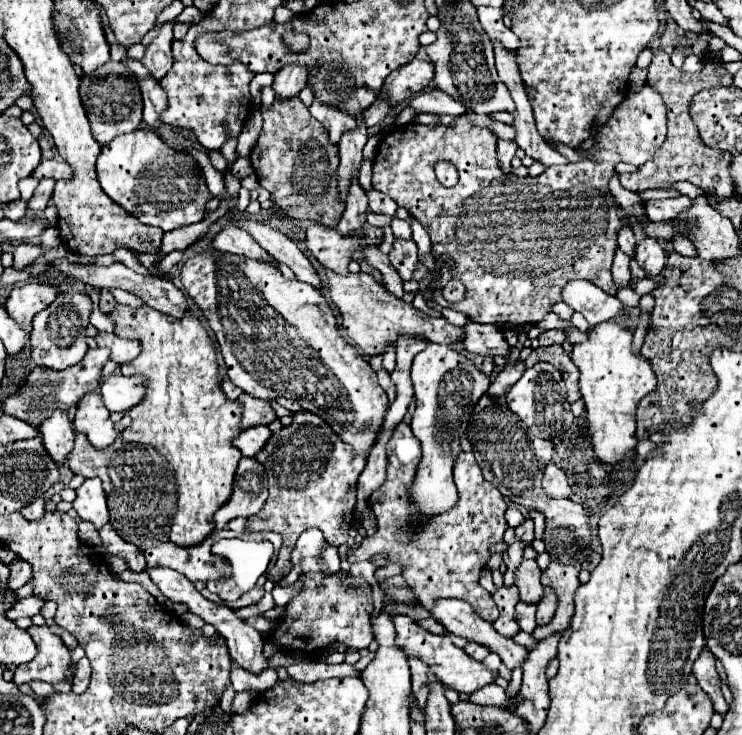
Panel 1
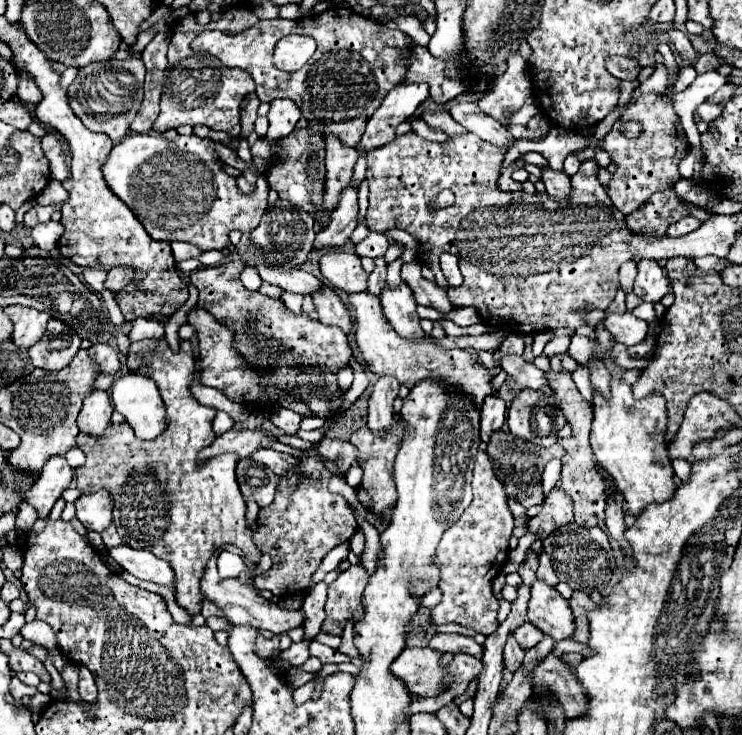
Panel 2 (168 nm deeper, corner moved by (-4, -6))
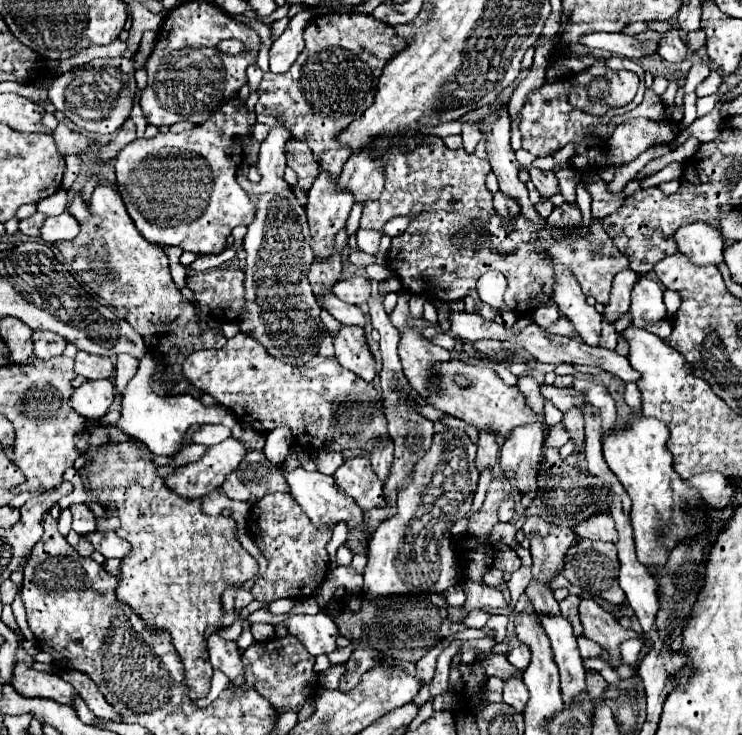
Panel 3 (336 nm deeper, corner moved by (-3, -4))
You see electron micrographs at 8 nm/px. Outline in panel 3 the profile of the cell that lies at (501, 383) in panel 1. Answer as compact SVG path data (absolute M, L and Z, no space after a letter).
M480 431L480 435L478 435L476 467L482 469L482 467L494 467L494 465L498 465L498 455L500 455L500 447L496 443L496 435Z

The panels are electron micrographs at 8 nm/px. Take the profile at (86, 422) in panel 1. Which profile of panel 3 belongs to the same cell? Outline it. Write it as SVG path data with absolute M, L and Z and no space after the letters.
M110 379L88 381L78 387L70 399L76 413L86 417L88 421L98 421L108 413L108 407L114 401L114 385Z

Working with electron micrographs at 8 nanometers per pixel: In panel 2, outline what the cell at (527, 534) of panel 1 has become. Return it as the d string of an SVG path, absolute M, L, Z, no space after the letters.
M527 553L527 561L525 561L525 563L519 567L519 575L521 575L521 579L523 579L523 583L525 583L525 585L529 585L529 587L533 585L537 567L539 567L537 553Z

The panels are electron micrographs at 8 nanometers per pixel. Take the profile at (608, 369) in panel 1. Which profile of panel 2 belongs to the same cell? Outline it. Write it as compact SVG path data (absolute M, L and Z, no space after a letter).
M611 379L611 399L605 401L603 395L595 395L595 417L591 427L591 449L595 453L597 463L609 473L615 481L615 487L625 497L627 515L637 517L647 505L663 503L675 493L675 475L671 467L671 459L667 457L667 441L665 441L665 427L667 427L667 407L663 395L647 395L645 399L633 399L631 385L623 383L623 379Z

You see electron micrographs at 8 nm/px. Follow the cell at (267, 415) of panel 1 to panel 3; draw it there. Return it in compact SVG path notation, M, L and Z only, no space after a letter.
M230 437L208 447L198 461L178 467L174 473L166 475L164 481L182 497L202 497L222 485L228 473L232 473L244 459L244 455L244 441Z

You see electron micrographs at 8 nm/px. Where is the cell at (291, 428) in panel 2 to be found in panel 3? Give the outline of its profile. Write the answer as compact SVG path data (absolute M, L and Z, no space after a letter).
M280 425L274 429L274 433L268 433L264 455L276 467L280 461L286 459L290 447L292 447L292 431L286 425Z

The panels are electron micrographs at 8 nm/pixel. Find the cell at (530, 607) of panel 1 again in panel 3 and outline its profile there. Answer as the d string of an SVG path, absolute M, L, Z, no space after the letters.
M518 643L508 655L508 661L516 667L516 669L526 669L528 667L528 663L530 663L530 649L528 649L528 645L524 645L524 643Z

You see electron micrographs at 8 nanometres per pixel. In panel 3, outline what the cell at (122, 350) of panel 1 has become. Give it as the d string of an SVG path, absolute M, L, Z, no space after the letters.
M78 351L74 369L78 375L88 379L110 379L114 375L114 363L110 357L100 357L84 351Z

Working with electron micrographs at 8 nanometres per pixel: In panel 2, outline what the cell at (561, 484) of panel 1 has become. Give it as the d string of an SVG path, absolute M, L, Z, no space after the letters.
M553 489L545 497L543 509L539 511L539 515L529 519L527 527L529 527L529 531L539 533L539 539L543 541L555 529L569 525L569 523L573 523L573 503L561 489Z

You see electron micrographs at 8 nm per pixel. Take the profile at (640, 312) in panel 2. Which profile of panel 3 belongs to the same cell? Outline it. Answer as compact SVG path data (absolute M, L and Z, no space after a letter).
M661 320L655 324L648 324L645 329L665 339L672 332L672 322L670 320Z

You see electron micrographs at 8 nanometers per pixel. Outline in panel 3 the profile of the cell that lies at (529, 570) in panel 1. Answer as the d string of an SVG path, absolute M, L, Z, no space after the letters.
M538 615L544 633L550 639L554 661L560 669L562 697L570 705L586 689L586 671L578 653L578 639L572 623L564 615Z

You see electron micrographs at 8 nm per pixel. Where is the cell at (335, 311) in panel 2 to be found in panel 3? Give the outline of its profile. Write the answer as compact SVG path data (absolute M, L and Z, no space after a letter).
M340 325L340 329L332 335L332 339L334 339L334 351L338 363L354 371L364 381L372 383L376 375L376 367L364 339L364 329L356 325Z

